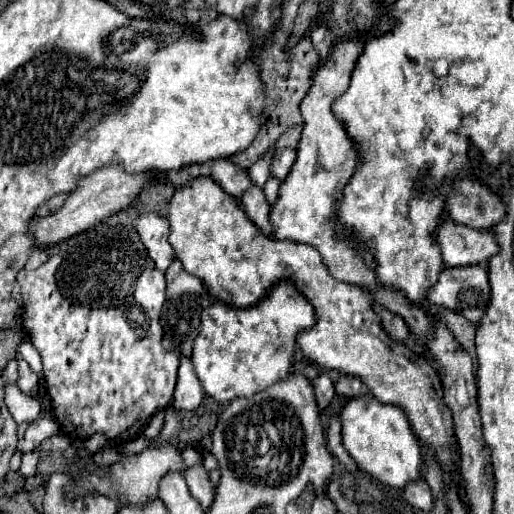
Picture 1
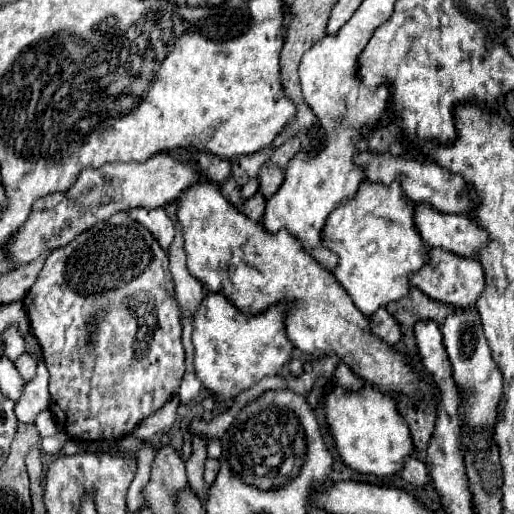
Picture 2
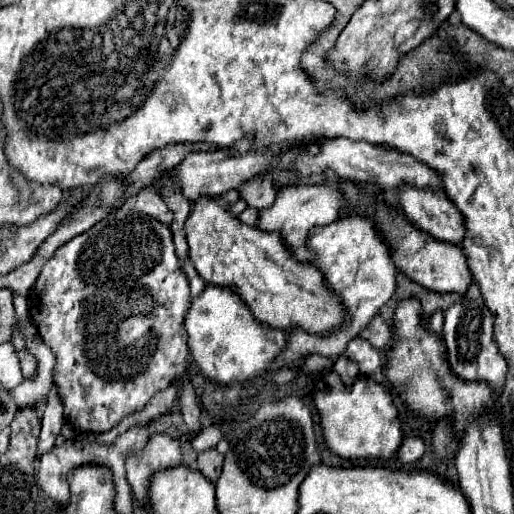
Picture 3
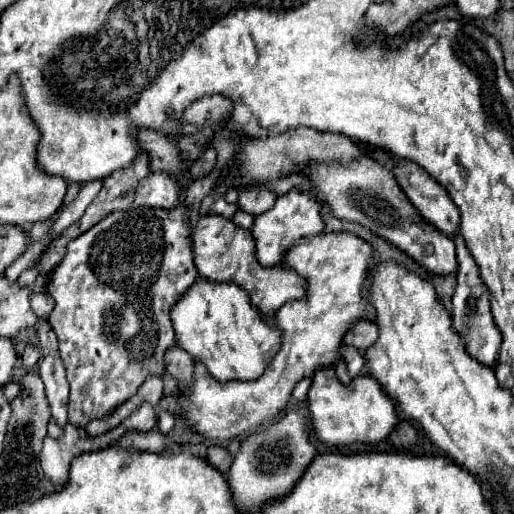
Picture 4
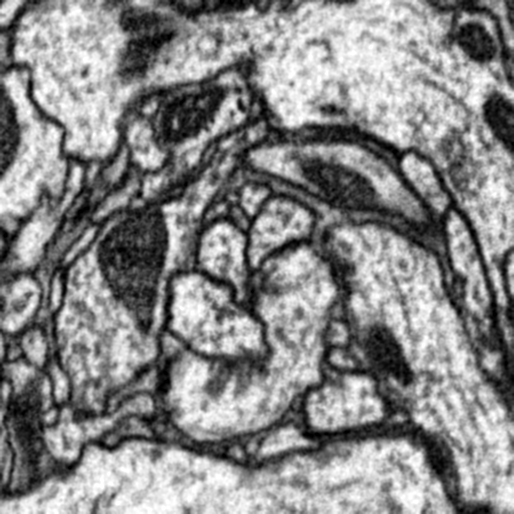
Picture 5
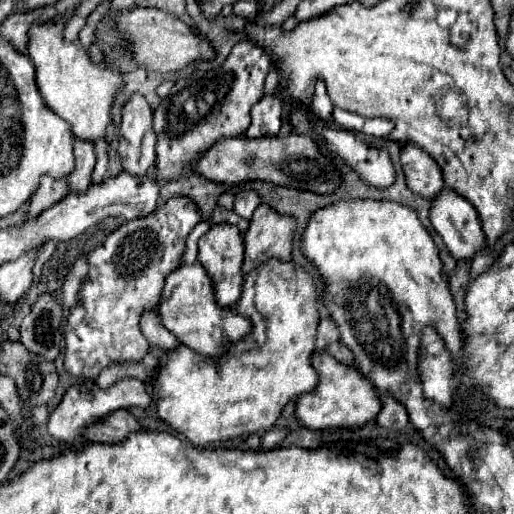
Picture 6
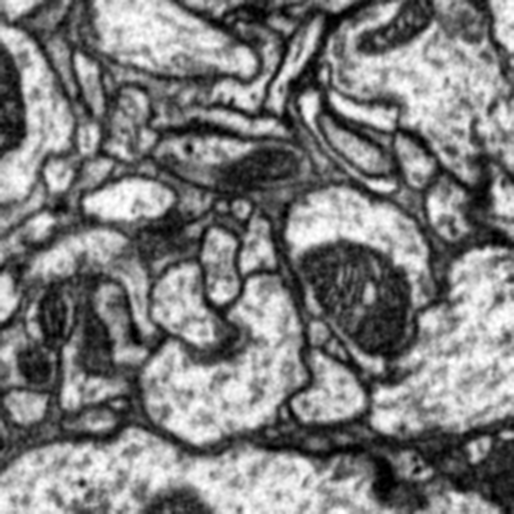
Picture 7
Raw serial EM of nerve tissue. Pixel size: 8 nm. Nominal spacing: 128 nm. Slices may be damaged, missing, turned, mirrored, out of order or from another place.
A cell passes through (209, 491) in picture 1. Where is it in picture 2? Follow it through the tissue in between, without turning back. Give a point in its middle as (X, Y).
(195, 465)

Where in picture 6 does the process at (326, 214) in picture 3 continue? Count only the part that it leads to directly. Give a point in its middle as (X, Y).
(271, 235)

